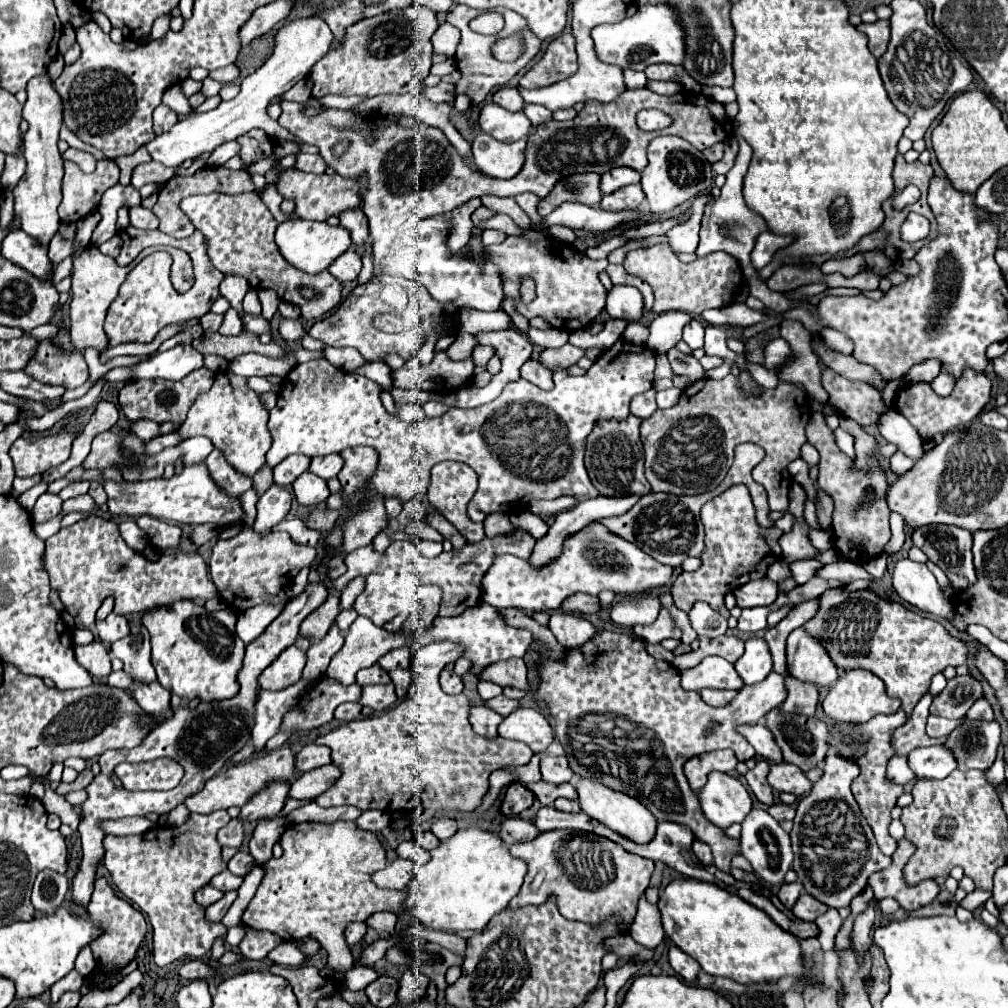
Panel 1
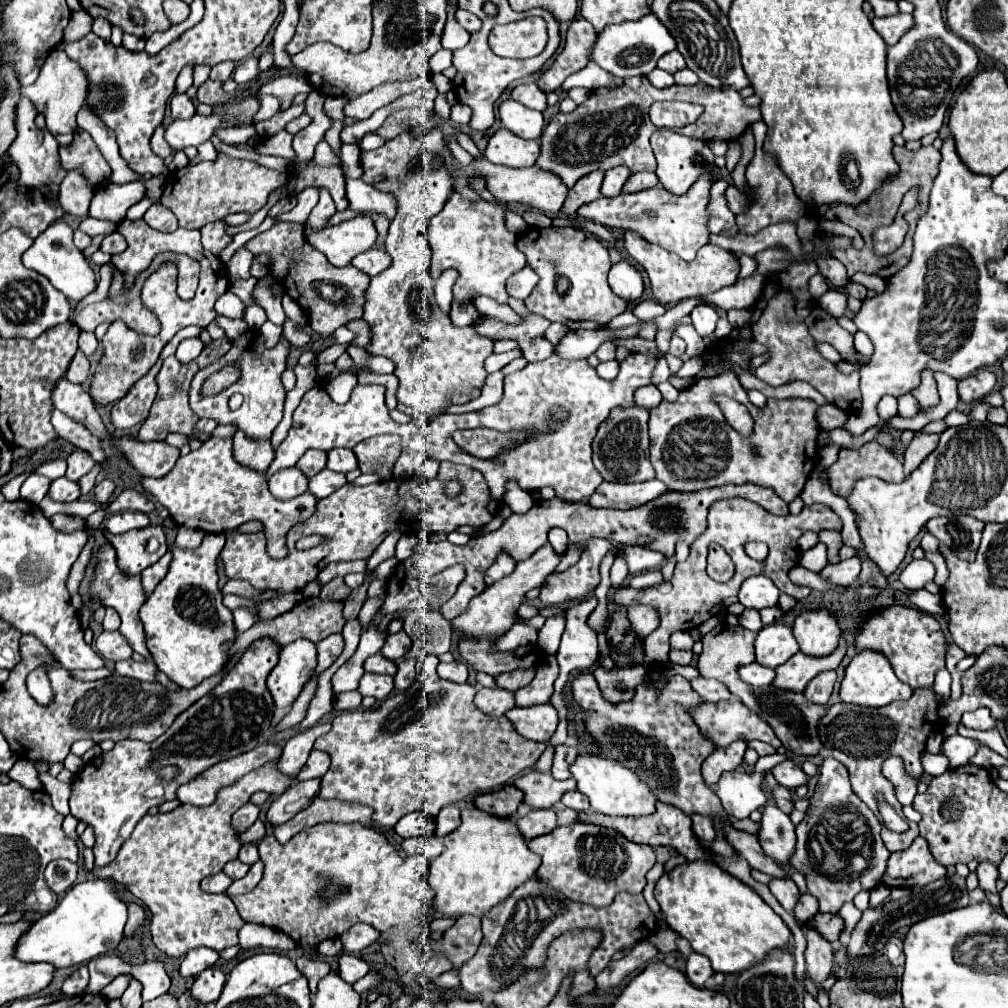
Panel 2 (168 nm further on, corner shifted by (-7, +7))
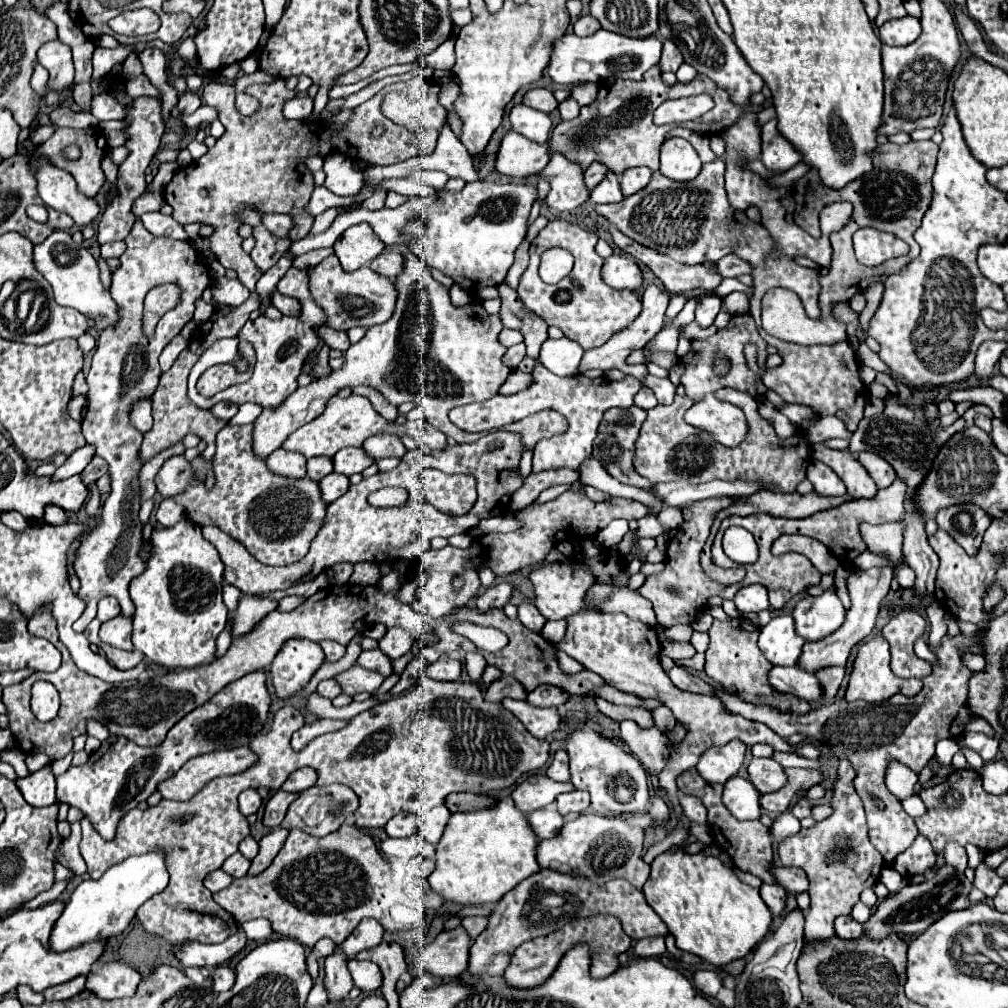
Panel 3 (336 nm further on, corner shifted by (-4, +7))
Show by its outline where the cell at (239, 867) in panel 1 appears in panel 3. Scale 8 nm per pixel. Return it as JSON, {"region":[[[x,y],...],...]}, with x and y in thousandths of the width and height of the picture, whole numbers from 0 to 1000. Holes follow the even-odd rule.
{"region":[[[250,829],[242,831],[242,833],[238,835],[238,847],[240,847],[242,851],[250,853],[250,851],[256,847],[256,835],[254,835]]]}

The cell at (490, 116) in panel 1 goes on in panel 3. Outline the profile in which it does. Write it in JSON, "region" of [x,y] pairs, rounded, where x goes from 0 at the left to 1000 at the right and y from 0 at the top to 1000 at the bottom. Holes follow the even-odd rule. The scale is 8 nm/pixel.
{"region":[[[512,103],[506,109],[506,123],[508,129],[534,141],[534,143],[542,143],[546,137],[546,129],[548,129],[548,121],[544,117],[544,113],[528,109],[520,103]]]}

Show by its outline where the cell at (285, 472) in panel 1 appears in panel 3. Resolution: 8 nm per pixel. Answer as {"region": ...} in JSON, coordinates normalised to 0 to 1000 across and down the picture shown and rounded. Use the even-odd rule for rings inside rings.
{"region":[[[312,452],[312,454],[306,454],[306,462],[304,464],[306,464],[306,474],[315,478],[323,470],[329,468],[331,460],[329,460],[329,454],[325,454],[325,452]]]}

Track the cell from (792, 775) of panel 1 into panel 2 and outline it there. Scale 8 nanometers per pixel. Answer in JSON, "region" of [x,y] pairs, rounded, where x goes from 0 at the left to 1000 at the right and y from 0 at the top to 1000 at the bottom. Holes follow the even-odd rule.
{"region":[[[779,754],[771,760],[767,760],[765,768],[767,768],[767,772],[771,774],[773,780],[781,780],[783,784],[789,784],[795,778],[801,778],[801,770],[797,768],[795,760],[787,754]]]}

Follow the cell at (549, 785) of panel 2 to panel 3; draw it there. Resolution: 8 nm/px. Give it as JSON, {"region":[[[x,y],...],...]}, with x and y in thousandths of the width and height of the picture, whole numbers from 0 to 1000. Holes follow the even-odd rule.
{"region":[[[530,768],[530,770],[524,770],[520,776],[516,776],[508,784],[506,790],[516,806],[526,808],[530,804],[536,804],[536,802],[548,798],[554,788],[565,786],[565,784],[569,784],[569,780],[565,776],[560,778],[560,776],[546,774],[544,770],[538,770],[538,768]]]}

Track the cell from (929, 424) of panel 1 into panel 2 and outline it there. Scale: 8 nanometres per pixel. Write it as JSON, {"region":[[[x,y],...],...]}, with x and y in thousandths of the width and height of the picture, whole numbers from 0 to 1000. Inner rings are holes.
{"region":[[[969,367],[965,373],[957,375],[951,379],[951,393],[957,401],[961,399],[969,399],[975,393],[979,393],[987,383],[987,371],[977,367]]]}

